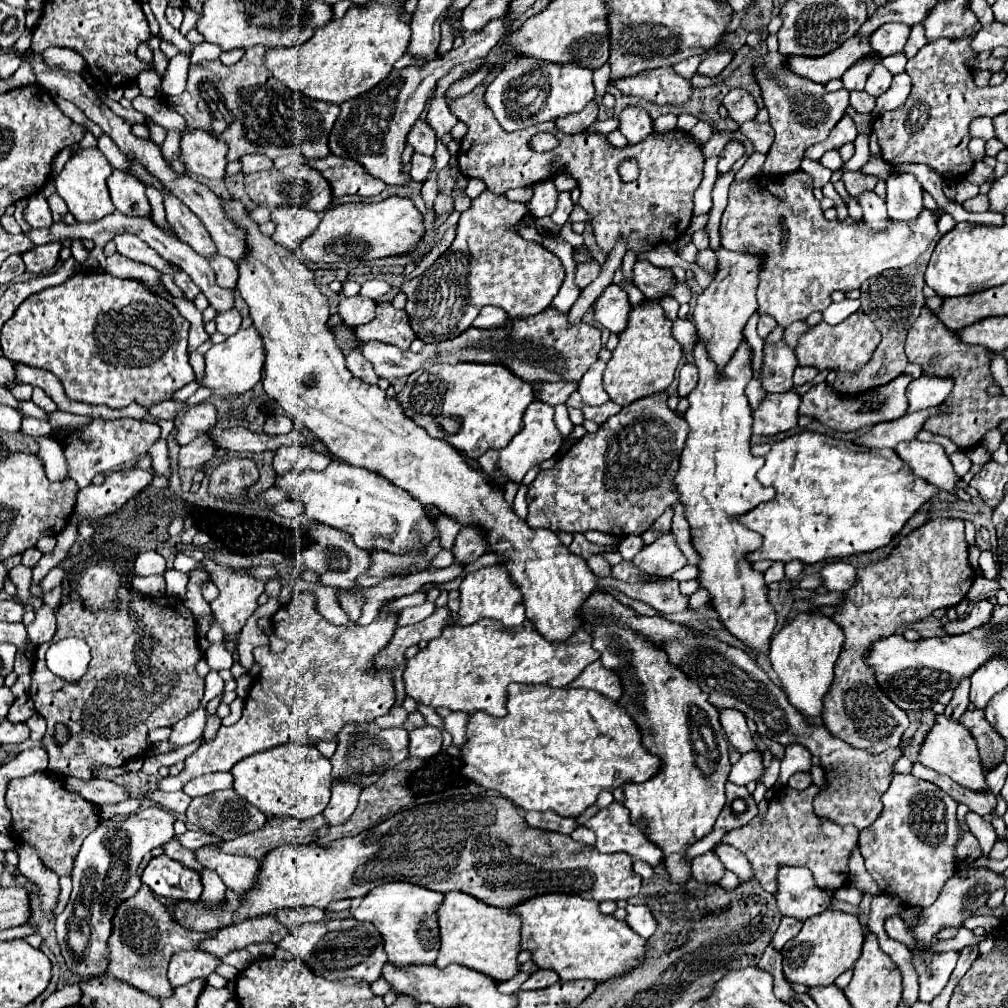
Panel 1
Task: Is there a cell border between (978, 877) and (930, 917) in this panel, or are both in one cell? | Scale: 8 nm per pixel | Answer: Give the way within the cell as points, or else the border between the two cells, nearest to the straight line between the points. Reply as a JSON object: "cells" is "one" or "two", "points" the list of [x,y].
{"cells":"one","points":[[951,894]]}

